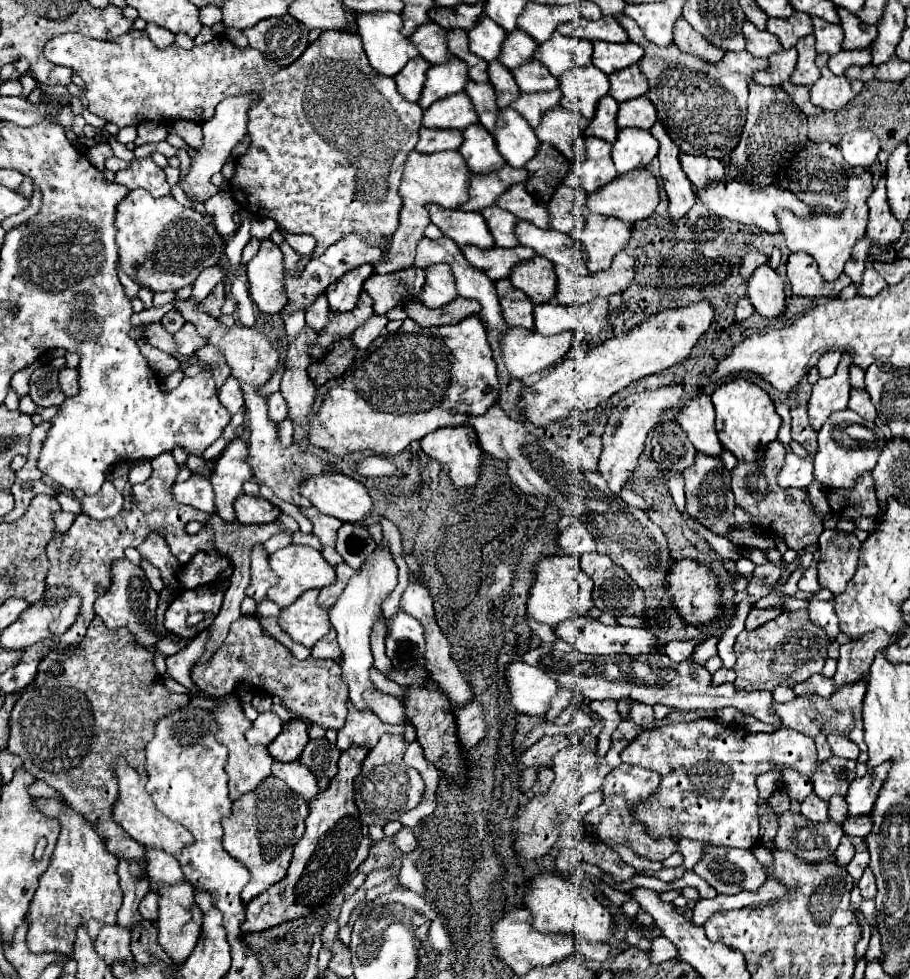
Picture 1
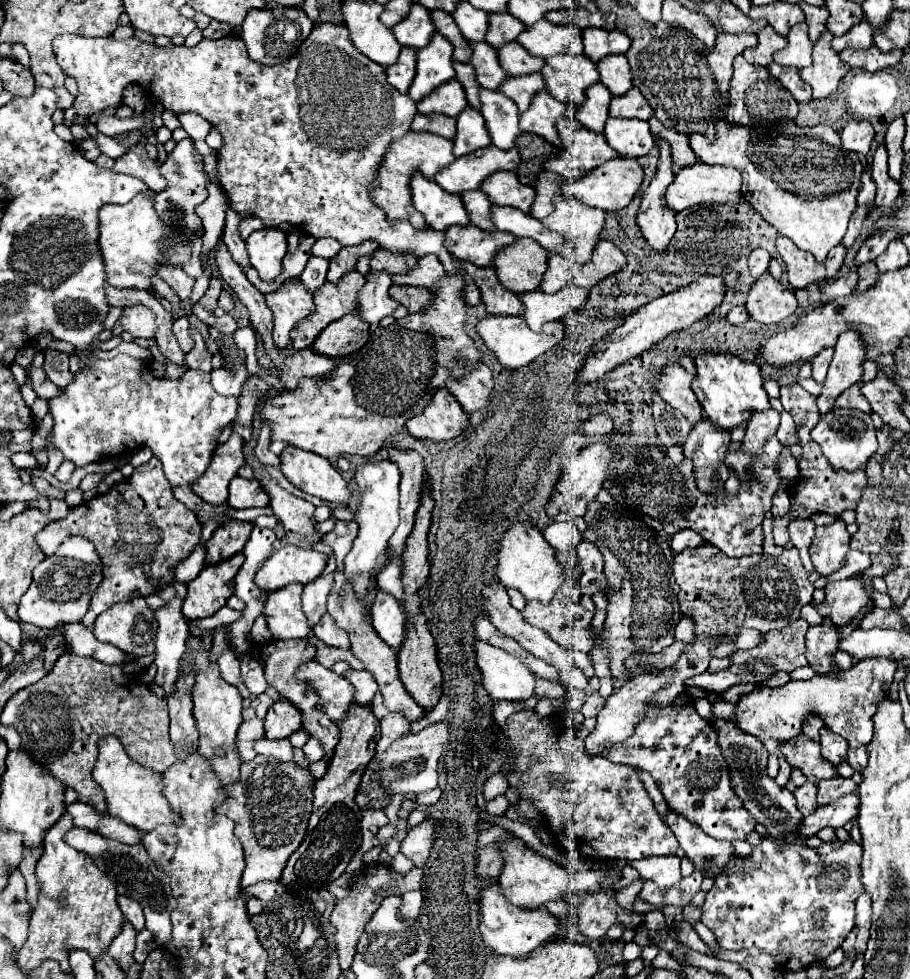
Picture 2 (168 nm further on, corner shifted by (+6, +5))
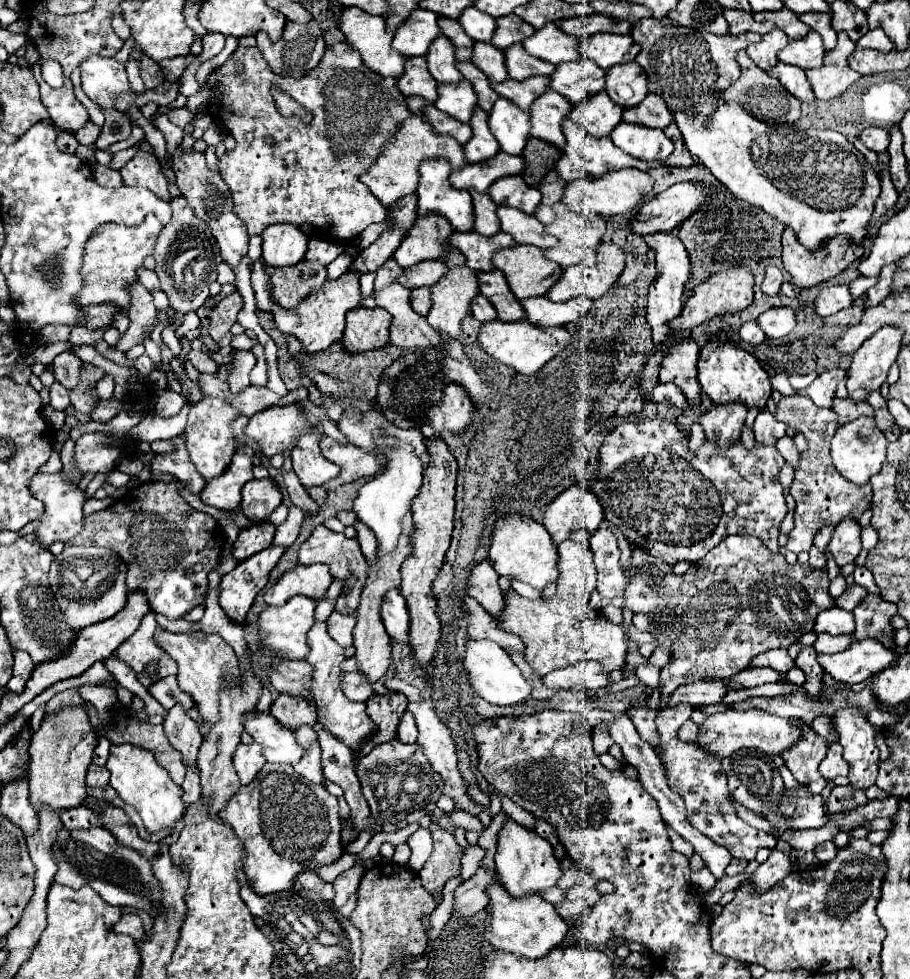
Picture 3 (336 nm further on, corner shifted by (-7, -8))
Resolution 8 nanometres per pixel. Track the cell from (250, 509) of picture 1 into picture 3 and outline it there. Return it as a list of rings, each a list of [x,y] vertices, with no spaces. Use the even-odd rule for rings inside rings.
[[[251,479],[243,487],[243,501],[241,511],[251,521],[267,521],[273,509],[281,503],[281,491],[275,479]]]

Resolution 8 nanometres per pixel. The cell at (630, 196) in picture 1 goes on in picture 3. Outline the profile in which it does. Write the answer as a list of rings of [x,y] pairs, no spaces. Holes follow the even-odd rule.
[[[627,167],[619,171],[609,171],[597,179],[583,177],[583,179],[567,183],[561,203],[575,213],[583,213],[583,215],[597,213],[601,217],[613,217],[613,215],[619,215],[637,207],[645,199],[645,195],[649,195],[651,187],[653,187],[653,179],[647,173]]]

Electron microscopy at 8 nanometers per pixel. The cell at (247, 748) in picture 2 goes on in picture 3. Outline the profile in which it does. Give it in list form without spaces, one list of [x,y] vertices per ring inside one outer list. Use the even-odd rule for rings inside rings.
[[[241,743],[233,755],[233,765],[241,779],[241,785],[251,783],[257,771],[263,767],[263,763],[265,757],[263,757],[263,747],[259,743],[251,743],[251,745]]]

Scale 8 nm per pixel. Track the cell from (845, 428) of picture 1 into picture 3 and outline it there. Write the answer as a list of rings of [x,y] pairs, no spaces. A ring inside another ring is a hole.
[[[859,417],[851,423],[845,423],[837,429],[833,441],[831,441],[831,457],[835,463],[835,469],[851,483],[865,485],[869,479],[881,471],[881,465],[885,461],[887,453],[887,439],[881,429],[873,423],[873,417]]]

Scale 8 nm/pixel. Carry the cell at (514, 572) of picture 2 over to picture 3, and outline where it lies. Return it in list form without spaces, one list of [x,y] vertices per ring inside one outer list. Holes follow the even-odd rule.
[[[509,513],[507,517],[499,517],[495,521],[495,527],[491,531],[491,545],[489,545],[489,559],[495,563],[495,571],[499,575],[513,575],[517,581],[529,583],[535,589],[545,589],[547,583],[555,581],[559,571],[557,571],[557,547],[553,545],[547,529],[517,513]]]

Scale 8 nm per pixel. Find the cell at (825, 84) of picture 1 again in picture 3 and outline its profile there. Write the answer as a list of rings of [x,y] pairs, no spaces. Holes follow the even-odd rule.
[[[839,31],[837,35],[839,35],[839,43],[835,49],[825,53],[823,67],[805,71],[817,99],[839,97],[855,79],[861,77],[857,71],[847,67],[847,57],[851,55],[855,43],[849,39],[845,31]]]

